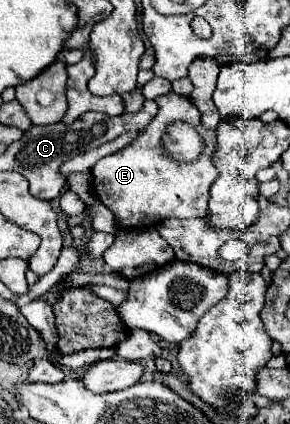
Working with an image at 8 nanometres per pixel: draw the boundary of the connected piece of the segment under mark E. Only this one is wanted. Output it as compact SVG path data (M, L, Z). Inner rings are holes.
M167 93L159 97L159 113L151 121L151 125L125 149L107 155L95 163L91 169L95 193L101 203L113 211L117 227L151 227L157 221L177 217L205 217L209 203L209 189L217 179L217 169L213 165L213 153L217 147L215 131L207 129L201 123L201 115L189 97L179 97L175 93ZM173 121L187 121L197 129L197 133L205 141L205 151L197 159L197 163L171 163L161 153L161 137L165 129Z

